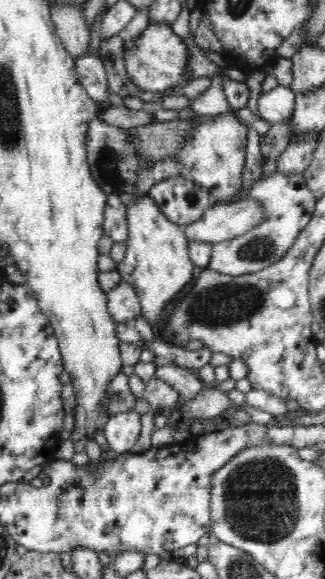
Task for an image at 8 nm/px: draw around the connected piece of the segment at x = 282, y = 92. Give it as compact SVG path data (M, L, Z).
M280 83L279 86L260 95L258 117L267 121L271 126L275 123L283 123L292 117L295 103L296 93L290 86Z

